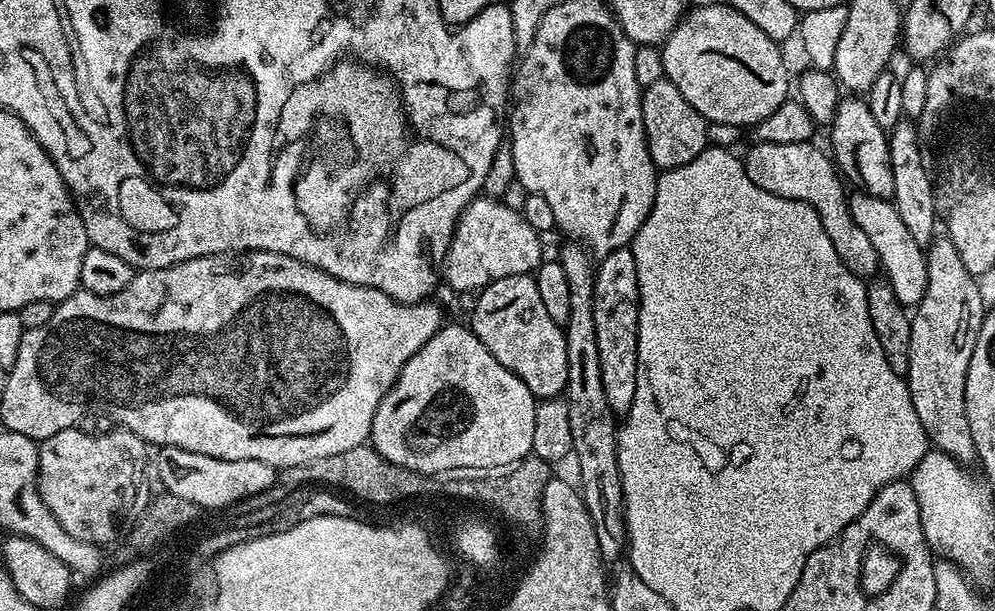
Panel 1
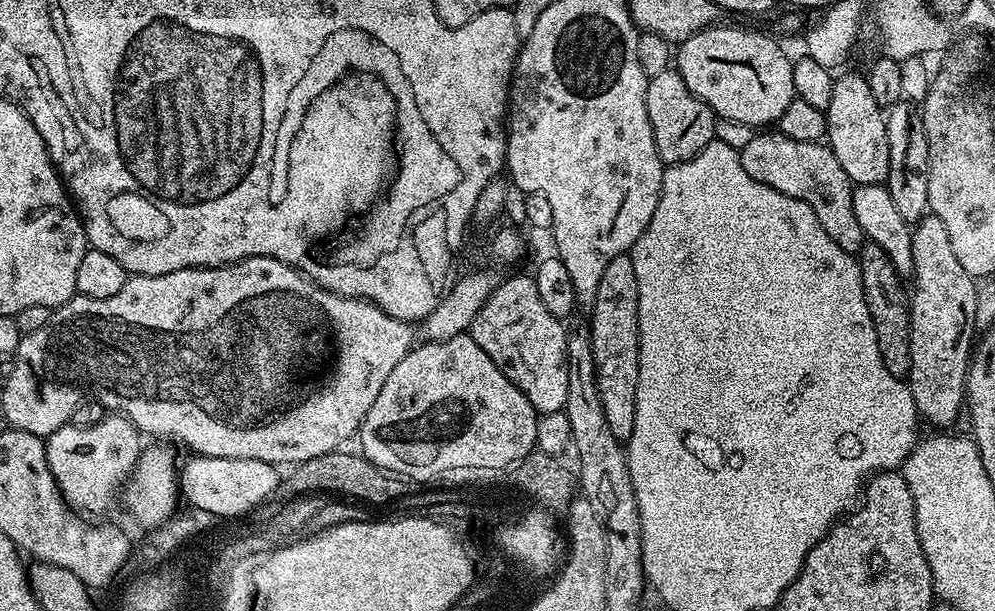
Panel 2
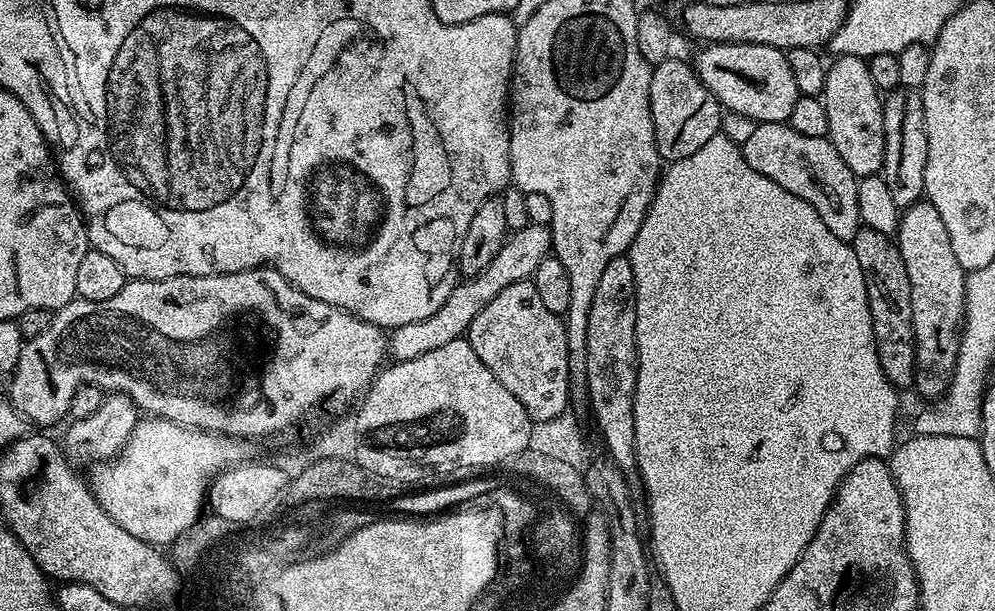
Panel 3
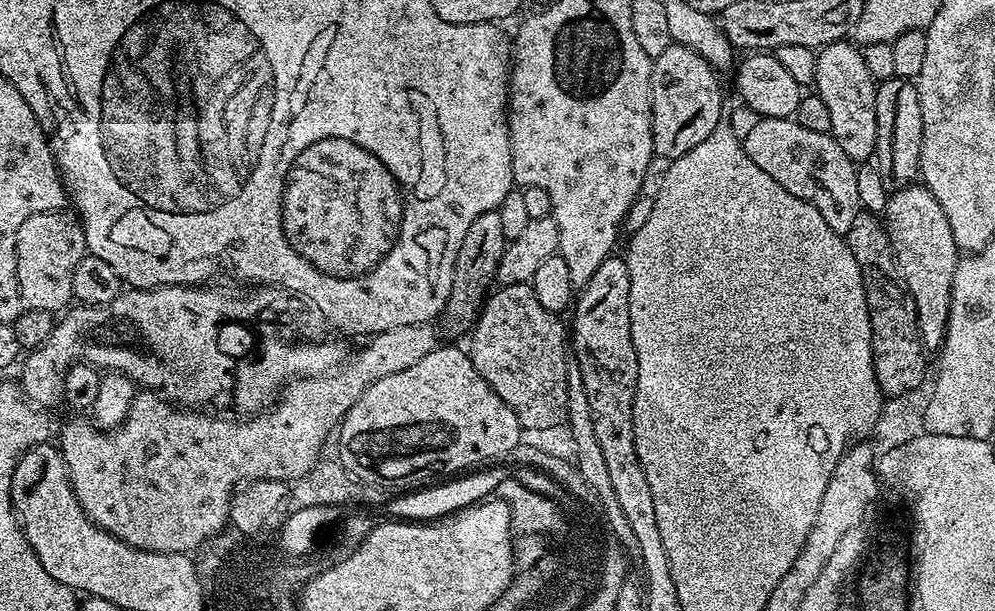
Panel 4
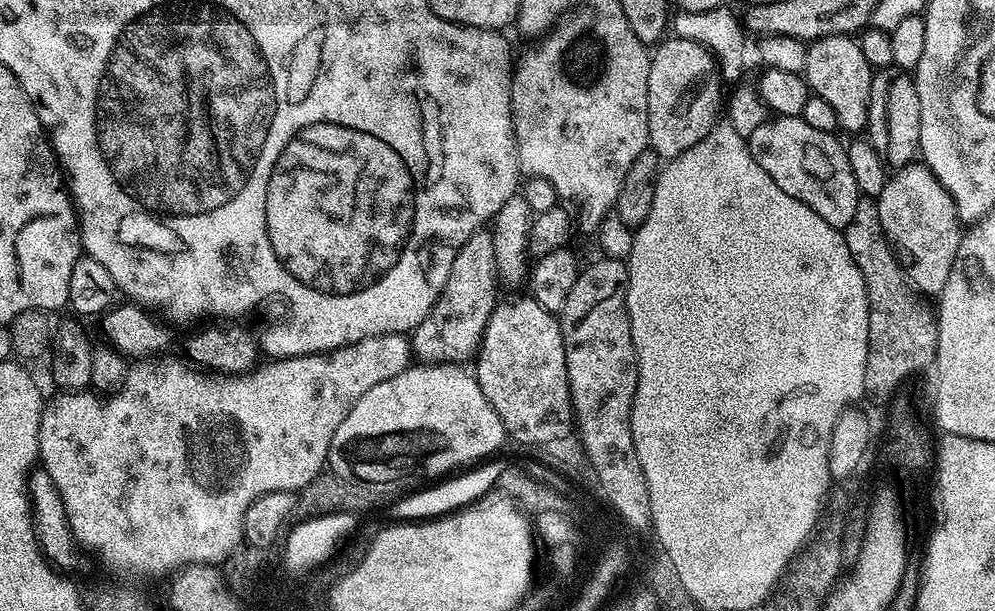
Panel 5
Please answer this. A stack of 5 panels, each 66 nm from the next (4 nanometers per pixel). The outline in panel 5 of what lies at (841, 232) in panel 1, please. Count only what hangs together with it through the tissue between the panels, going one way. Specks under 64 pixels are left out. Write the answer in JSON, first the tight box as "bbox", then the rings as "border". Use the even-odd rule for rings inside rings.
{"bbox":[746,115,862,230],"border":[[[773,115],[762,126],[758,126],[754,134],[746,137],[754,162],[758,162],[758,166],[762,166],[762,170],[766,170],[766,174],[770,174],[774,182],[778,182],[781,190],[786,190],[790,198],[798,198],[798,202],[810,206],[810,210],[814,210],[818,218],[830,222],[830,226],[843,230],[847,228],[850,218],[854,218],[854,210],[858,210],[858,202],[862,195],[858,183],[854,180],[845,145],[840,145],[836,138],[833,133],[814,130],[814,126],[809,126],[800,115]]]}

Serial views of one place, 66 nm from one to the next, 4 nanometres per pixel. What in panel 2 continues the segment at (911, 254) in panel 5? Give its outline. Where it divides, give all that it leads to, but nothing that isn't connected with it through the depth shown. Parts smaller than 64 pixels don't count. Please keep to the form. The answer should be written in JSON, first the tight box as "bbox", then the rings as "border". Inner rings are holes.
{"bbox":[906,215,978,430],"border":[[[934,215],[923,216],[915,221],[911,229],[913,242],[913,275],[910,284],[910,370],[906,377],[908,388],[916,403],[917,413],[933,424],[936,430],[948,430],[952,423],[966,408],[966,389],[968,386],[968,365],[974,355],[974,337],[978,332],[976,311],[977,281],[962,265],[958,263],[958,254],[954,254],[954,246],[950,246],[950,234],[942,222],[942,218]]]}

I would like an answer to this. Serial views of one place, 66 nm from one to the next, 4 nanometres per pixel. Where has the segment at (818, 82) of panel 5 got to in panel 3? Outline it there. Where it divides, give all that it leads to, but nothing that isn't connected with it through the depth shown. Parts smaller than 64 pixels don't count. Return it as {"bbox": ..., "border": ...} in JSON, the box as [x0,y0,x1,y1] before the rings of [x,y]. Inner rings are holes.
{"bbox":[822,56,884,178],"border":[[[836,56],[827,65],[828,73],[822,99],[826,106],[826,118],[830,121],[827,139],[832,141],[834,150],[850,166],[857,178],[877,175],[884,166],[884,101],[882,94],[870,78],[868,61],[863,56]]]}

